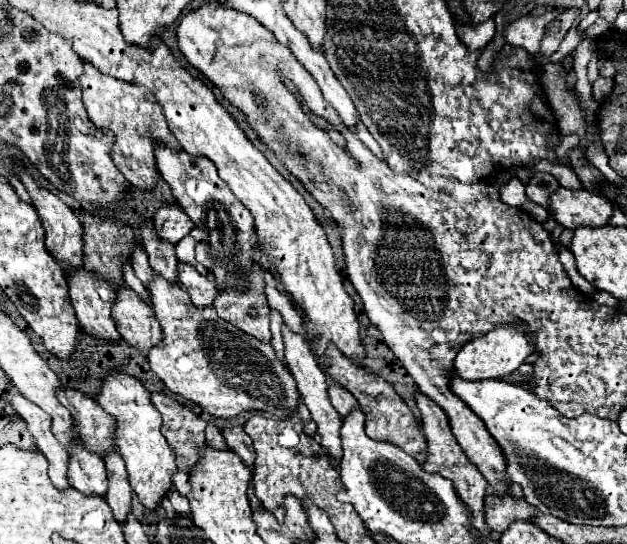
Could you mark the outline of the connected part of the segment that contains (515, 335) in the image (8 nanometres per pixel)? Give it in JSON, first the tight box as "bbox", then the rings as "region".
{"bbox":[454,326,534,382],"region":[[[498,326],[492,332],[464,344],[454,358],[454,366],[456,366],[456,374],[462,380],[476,382],[476,380],[488,380],[488,378],[502,378],[502,376],[512,374],[514,370],[518,370],[518,366],[532,352],[534,350],[532,350],[524,330],[520,330],[518,326]]]}

